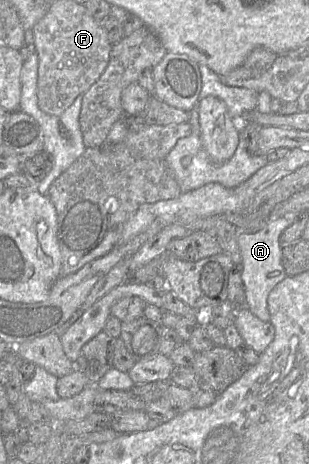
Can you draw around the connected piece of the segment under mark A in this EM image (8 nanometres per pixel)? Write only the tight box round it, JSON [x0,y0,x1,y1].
[238,216,293,321]

